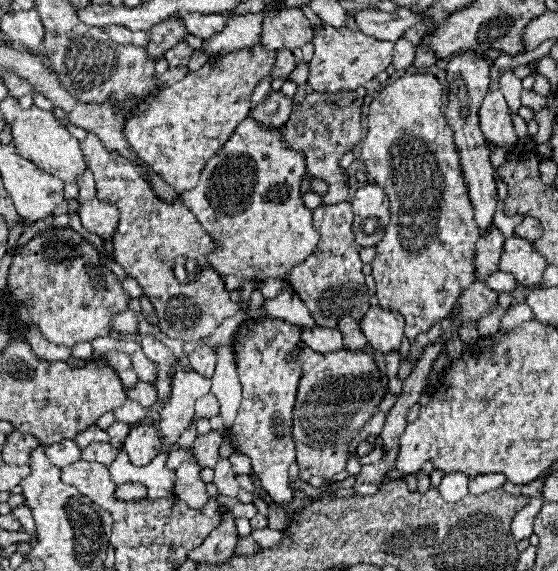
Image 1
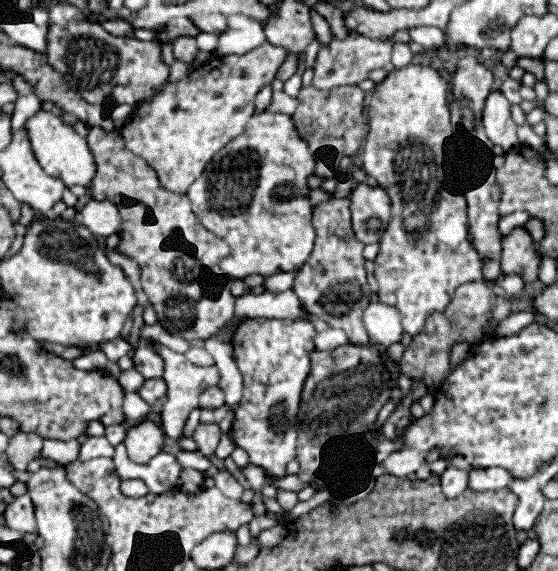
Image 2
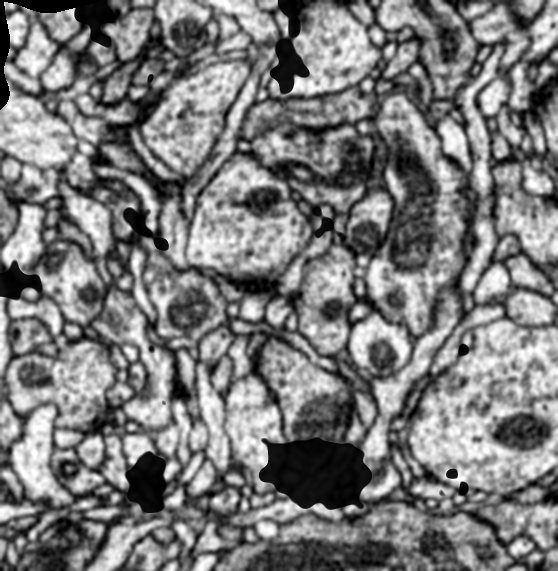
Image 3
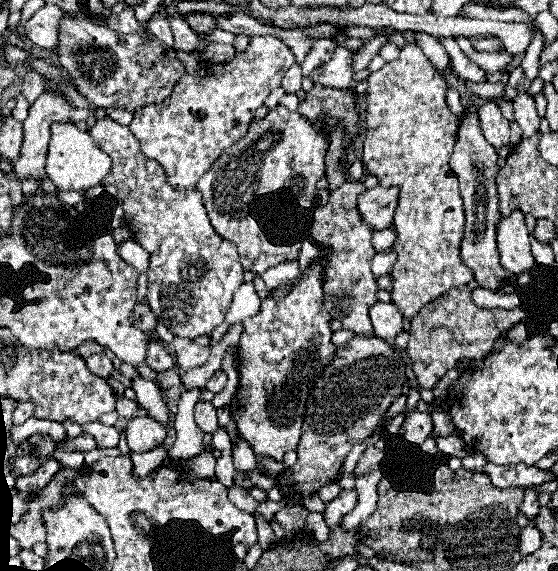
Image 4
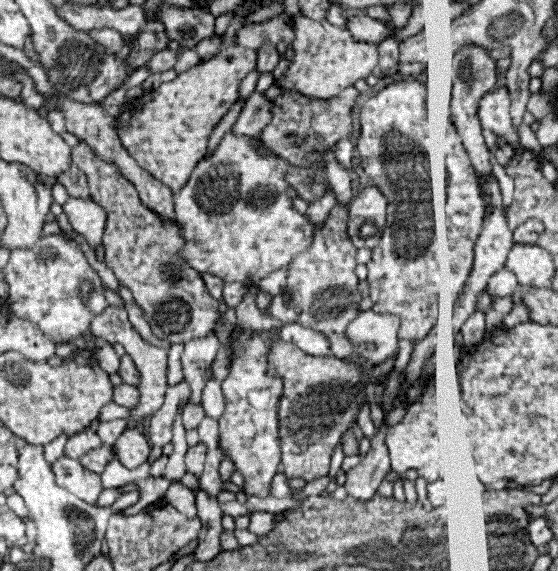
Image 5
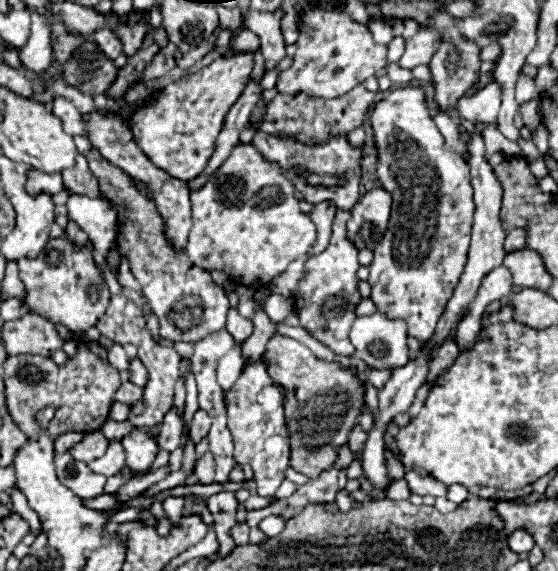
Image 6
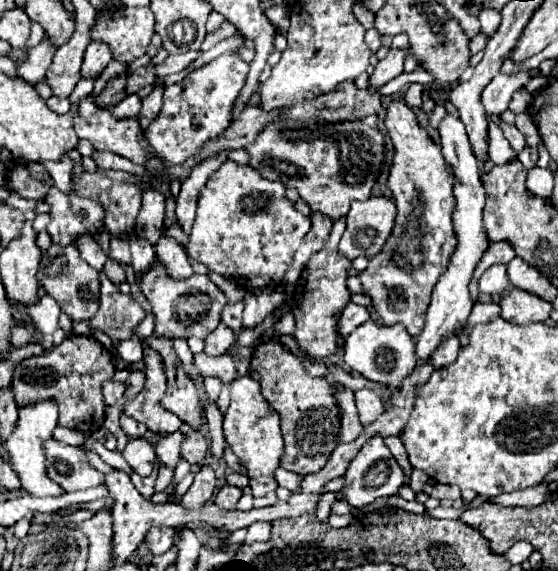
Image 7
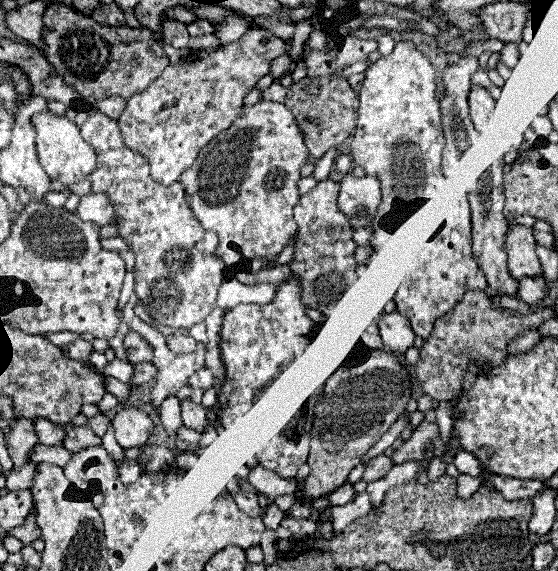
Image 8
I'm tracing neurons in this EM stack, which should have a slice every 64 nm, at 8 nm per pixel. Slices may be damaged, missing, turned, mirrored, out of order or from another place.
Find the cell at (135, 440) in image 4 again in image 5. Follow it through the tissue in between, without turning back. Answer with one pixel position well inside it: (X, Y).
(133, 449)

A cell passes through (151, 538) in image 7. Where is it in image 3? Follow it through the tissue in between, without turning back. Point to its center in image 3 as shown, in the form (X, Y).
(164, 535)

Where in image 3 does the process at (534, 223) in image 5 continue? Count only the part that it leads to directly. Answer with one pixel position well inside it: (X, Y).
(508, 247)

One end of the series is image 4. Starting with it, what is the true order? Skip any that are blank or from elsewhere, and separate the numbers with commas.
4, 8, 2, 1, 5, 6, 3, 7

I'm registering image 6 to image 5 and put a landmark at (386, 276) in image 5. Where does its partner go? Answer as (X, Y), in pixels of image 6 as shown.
(389, 276)

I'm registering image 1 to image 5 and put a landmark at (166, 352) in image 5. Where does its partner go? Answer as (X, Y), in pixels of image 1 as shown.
(177, 351)

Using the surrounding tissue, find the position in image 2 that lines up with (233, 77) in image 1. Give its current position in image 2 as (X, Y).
(233, 77)

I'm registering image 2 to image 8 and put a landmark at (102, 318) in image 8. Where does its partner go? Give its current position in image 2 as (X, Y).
(117, 330)

